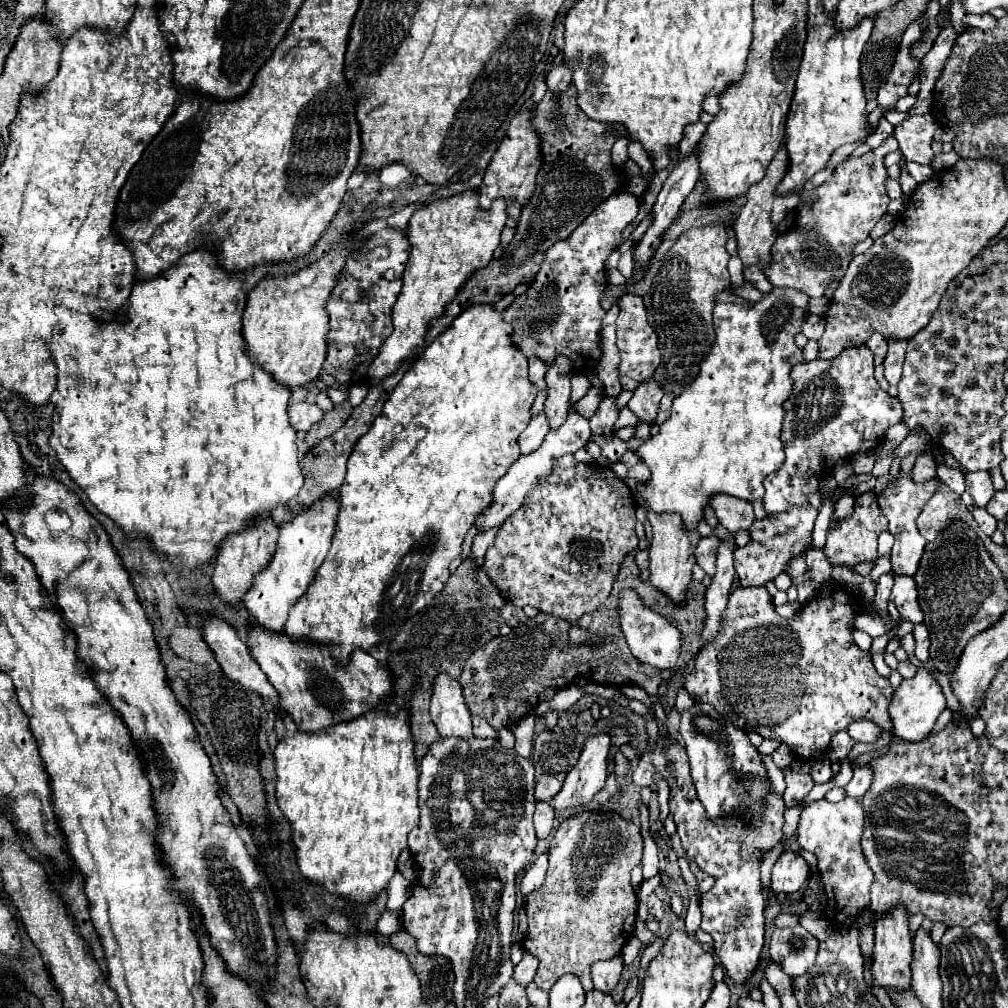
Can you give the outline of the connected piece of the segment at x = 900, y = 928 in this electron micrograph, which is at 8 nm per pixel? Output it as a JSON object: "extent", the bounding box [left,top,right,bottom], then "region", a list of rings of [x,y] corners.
{"extent":[871,905,913,989],"region":[[[897,905],[885,915],[879,915],[875,921],[875,949],[873,949],[873,967],[871,975],[875,985],[893,987],[893,989],[909,989],[911,987],[911,957],[913,957],[913,935],[909,931],[909,915],[903,905]]]}

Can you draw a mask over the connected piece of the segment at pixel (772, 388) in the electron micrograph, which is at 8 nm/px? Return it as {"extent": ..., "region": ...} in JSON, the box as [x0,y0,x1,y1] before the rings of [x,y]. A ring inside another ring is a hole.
{"extent":[637,287,809,529],"region":[[[773,287],[769,293],[763,295],[761,301],[757,303],[717,303],[715,305],[715,311],[713,311],[713,323],[715,323],[715,343],[709,351],[709,357],[703,361],[703,365],[699,367],[699,375],[695,377],[695,383],[691,383],[689,387],[683,389],[683,393],[679,397],[675,397],[673,405],[671,405],[671,415],[669,419],[659,427],[659,433],[649,437],[639,449],[637,453],[643,457],[643,463],[651,469],[651,479],[645,483],[645,485],[639,485],[637,487],[637,497],[643,501],[643,505],[647,509],[653,509],[657,513],[663,513],[663,511],[671,511],[671,513],[679,513],[685,521],[685,527],[687,529],[695,529],[699,519],[703,517],[703,505],[709,503],[711,495],[715,493],[727,493],[727,495],[733,495],[733,497],[739,497],[739,499],[745,499],[745,501],[755,501],[755,499],[761,499],[765,489],[763,489],[763,479],[777,471],[783,461],[785,461],[785,453],[783,453],[783,443],[779,439],[781,435],[781,423],[783,423],[783,417],[785,417],[785,409],[783,409],[783,403],[789,399],[791,391],[793,391],[793,379],[791,379],[791,367],[793,365],[799,365],[803,363],[803,349],[795,345],[795,335],[801,333],[801,325],[805,323],[809,315],[809,297],[803,293],[803,291],[797,291],[797,289],[787,289],[787,287]]]}

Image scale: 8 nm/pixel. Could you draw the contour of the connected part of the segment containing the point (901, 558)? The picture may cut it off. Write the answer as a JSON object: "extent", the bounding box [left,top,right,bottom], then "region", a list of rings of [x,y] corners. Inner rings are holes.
{"extent":[877,471,941,575],"region":[[[897,471],[895,475],[891,475],[887,479],[887,489],[877,499],[883,515],[889,519],[889,531],[895,537],[895,545],[891,549],[891,553],[893,553],[891,563],[893,563],[893,573],[897,573],[897,575],[915,575],[915,571],[917,571],[917,565],[919,565],[919,559],[923,555],[923,547],[927,541],[923,539],[923,535],[919,535],[919,531],[915,527],[915,519],[917,519],[919,511],[923,509],[923,503],[927,503],[927,499],[931,499],[931,495],[937,491],[939,485],[941,485],[941,481],[937,477],[931,481],[925,481],[925,483],[915,483],[911,473]]]}

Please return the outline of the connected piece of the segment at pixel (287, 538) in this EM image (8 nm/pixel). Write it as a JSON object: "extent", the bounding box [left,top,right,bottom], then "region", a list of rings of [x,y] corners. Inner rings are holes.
{"extent":[243,489,339,631],"region":[[[339,489],[319,497],[313,505],[305,507],[291,521],[285,521],[279,527],[277,551],[271,563],[253,577],[253,585],[243,597],[245,607],[249,609],[253,621],[259,621],[267,629],[275,629],[275,631],[283,629],[289,609],[295,605],[299,595],[307,591],[307,587],[315,577],[315,571],[319,569],[319,565],[329,553],[337,513],[339,513]]]}

